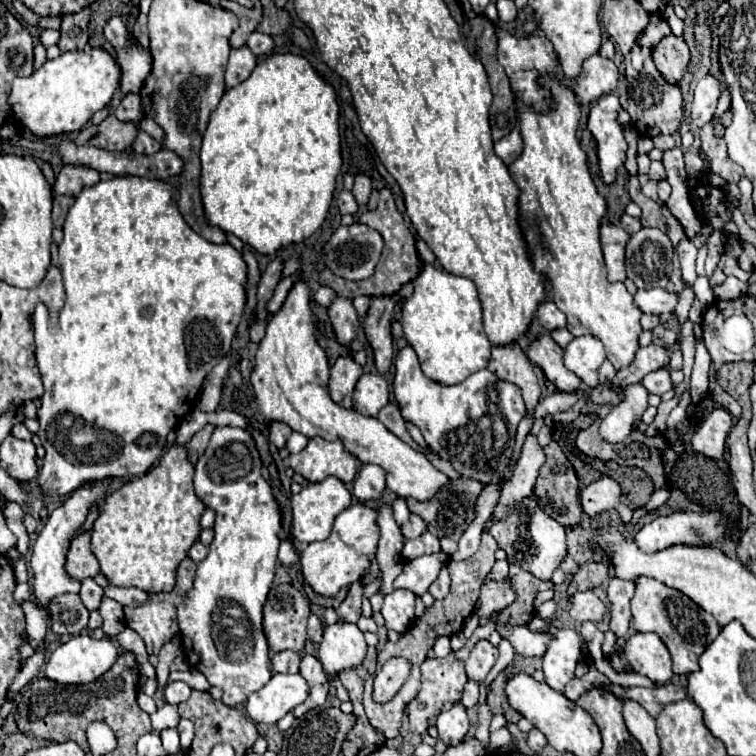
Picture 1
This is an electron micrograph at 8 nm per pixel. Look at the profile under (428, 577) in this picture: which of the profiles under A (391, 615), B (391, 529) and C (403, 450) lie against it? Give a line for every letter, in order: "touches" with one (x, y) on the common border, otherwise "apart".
A: touches (407, 589)
B: touches (397, 576)
C: apart

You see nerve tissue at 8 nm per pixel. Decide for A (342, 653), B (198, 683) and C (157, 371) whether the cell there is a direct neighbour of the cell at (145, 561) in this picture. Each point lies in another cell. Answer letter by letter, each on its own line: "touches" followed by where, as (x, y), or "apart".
A: apart
B: apart
C: touches (149, 468)

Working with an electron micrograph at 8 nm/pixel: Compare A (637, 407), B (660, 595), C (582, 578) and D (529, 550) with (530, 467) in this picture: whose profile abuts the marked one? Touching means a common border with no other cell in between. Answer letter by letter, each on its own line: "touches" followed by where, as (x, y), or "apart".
A: apart
B: apart
C: apart
D: touches (511, 506)

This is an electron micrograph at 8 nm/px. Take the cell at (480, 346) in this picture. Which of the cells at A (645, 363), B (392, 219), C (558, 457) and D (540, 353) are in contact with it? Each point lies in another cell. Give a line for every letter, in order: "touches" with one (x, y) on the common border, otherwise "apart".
A: apart
B: touches (418, 273)
C: apart
D: apart

